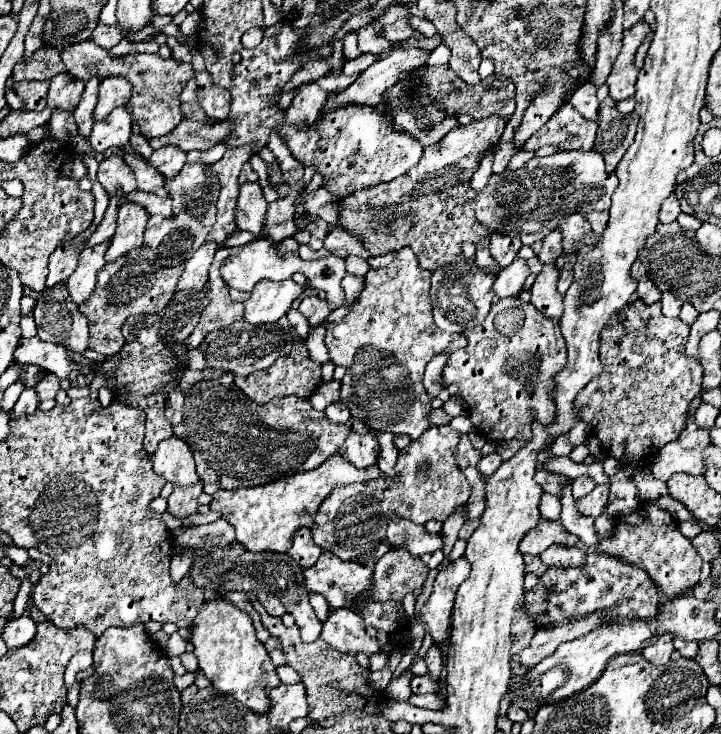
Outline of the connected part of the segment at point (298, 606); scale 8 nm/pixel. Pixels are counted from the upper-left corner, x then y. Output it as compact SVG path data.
M234 544L232 550L214 548L210 552L194 550L196 556L196 584L200 588L212 588L216 592L228 592L228 590L240 590L240 592L260 592L266 590L268 594L276 596L286 612L290 612L296 618L296 626L300 628L304 642L314 642L320 638L322 622L316 618L310 600L308 590L304 588L304 576L302 568L292 560L288 554L278 552L248 552L242 544Z

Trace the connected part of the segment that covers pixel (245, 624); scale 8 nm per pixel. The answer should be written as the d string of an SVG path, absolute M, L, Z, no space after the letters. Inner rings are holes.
M216 598L200 606L200 612L188 630L192 634L190 642L194 646L194 656L198 658L204 676L224 694L232 694L236 700L240 700L248 710L266 714L270 700L264 687L276 687L281 681L264 644L256 638L252 618L238 610L232 602Z

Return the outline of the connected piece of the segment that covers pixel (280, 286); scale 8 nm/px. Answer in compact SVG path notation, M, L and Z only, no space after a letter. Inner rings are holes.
M292 278L282 282L260 280L252 290L250 300L244 302L244 320L250 324L276 322L308 288L308 284L296 284Z

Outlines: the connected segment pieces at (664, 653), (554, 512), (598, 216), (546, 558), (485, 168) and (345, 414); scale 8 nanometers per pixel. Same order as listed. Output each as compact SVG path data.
M658 636L654 644L648 644L644 648L644 658L648 662L652 662L654 666L664 666L668 660L670 660L670 654L672 654L674 646L672 646L672 638L670 636Z
M544 494L540 500L540 514L546 520L558 520L560 516L560 498L552 494Z
M588 212L586 214L588 222L592 224L592 230L596 236L602 236L604 234L604 228L608 224L608 212Z
M550 546L540 554L540 558L546 566L570 568L570 566L582 566L586 562L586 552L578 546L572 546L572 548L568 548L568 546Z
M484 160L484 162L478 166L478 170L474 172L474 176L472 176L472 180L470 180L470 186L472 186L474 190L482 190L482 188L488 184L490 174L492 174L492 162L490 162L490 160Z
M332 402L328 404L328 408L324 410L326 416L332 420L332 422L348 422L350 420L350 412L348 412L348 406L344 402Z

